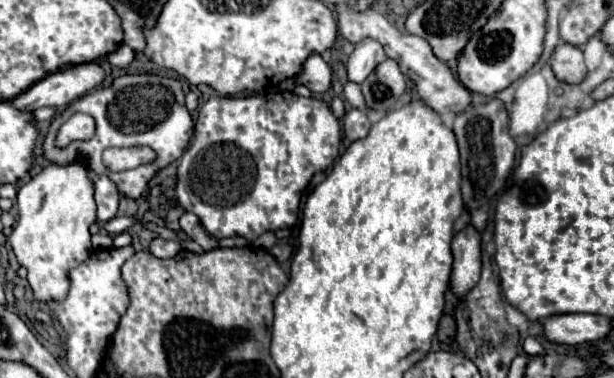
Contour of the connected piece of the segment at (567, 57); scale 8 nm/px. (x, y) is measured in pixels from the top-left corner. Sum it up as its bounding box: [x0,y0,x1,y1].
[549,41,587,83]

